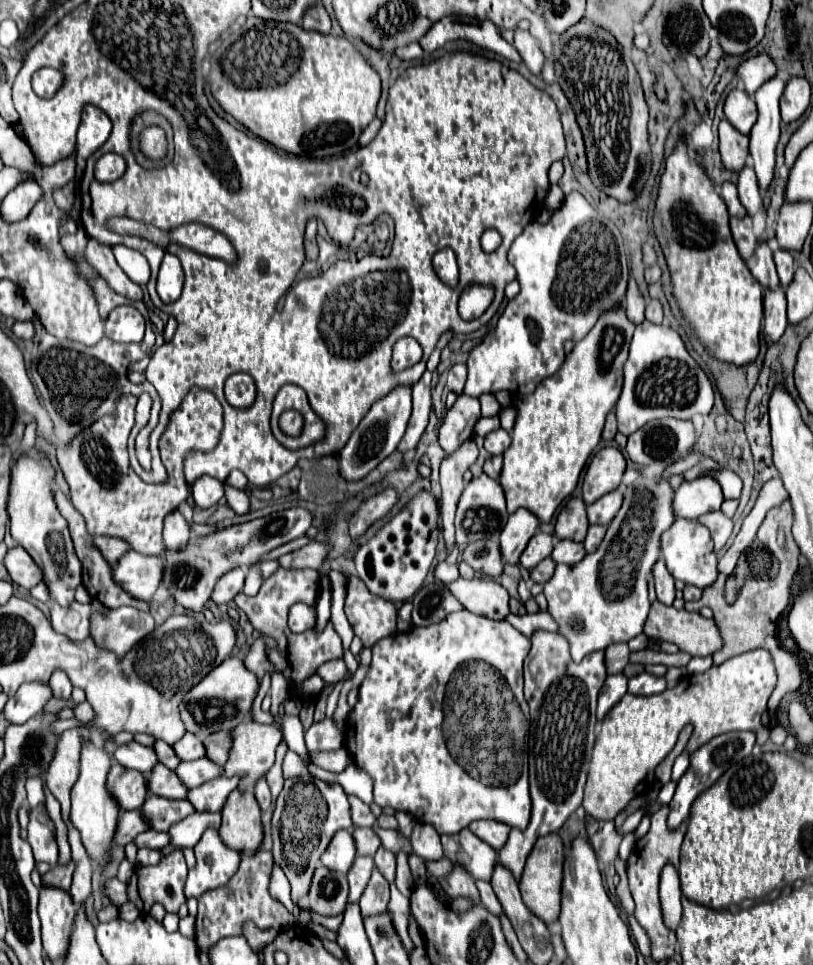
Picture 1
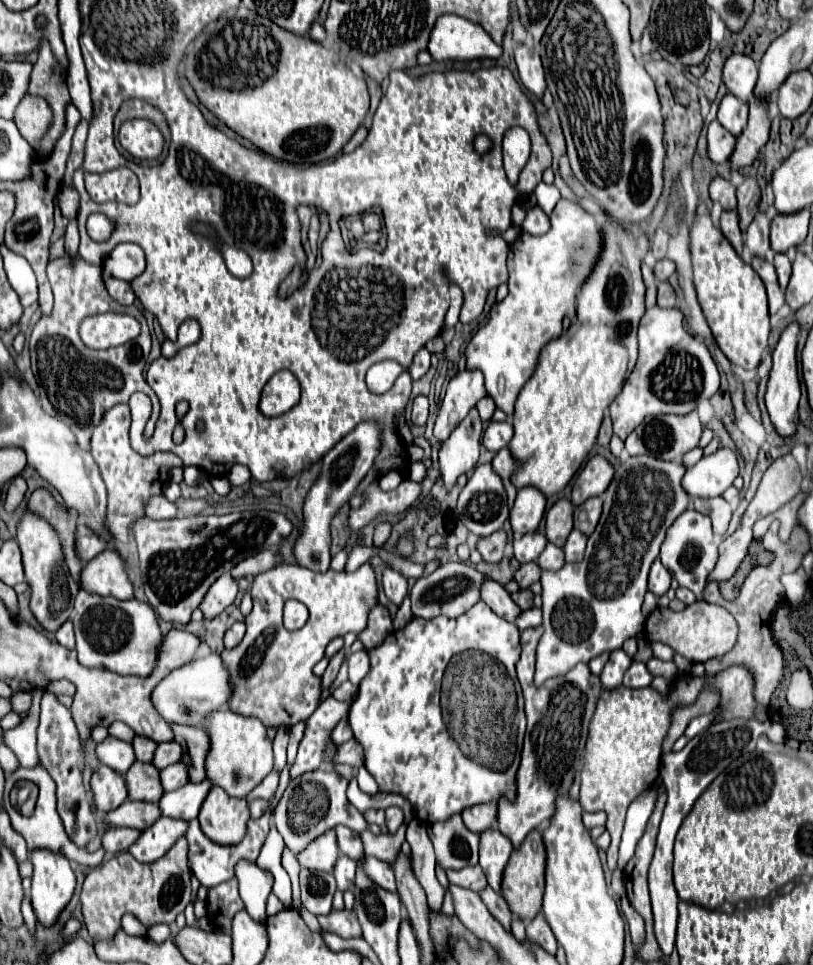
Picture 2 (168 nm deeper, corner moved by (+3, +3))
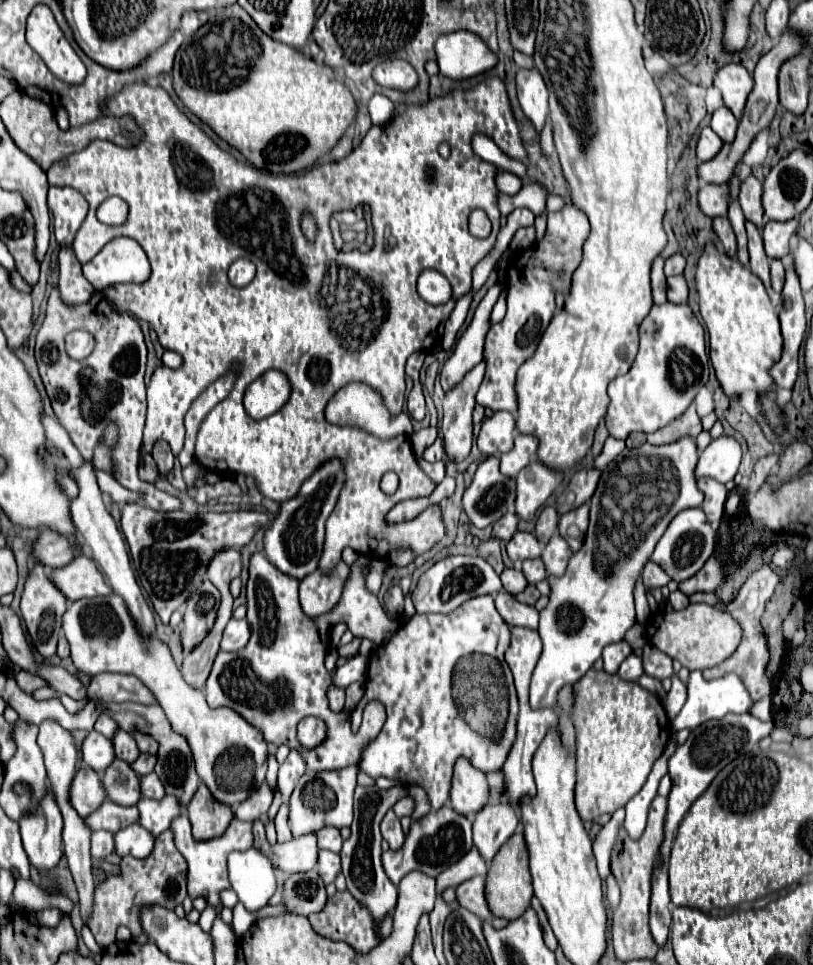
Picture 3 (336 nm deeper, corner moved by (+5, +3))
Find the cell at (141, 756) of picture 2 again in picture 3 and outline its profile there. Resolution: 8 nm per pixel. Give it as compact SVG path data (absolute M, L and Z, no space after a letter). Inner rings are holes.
M118 729L114 733L114 737L112 737L112 743L114 743L114 753L116 753L118 759L124 759L126 763L132 763L134 759L138 759L140 751L138 751L136 741L134 741L134 737L130 733Z

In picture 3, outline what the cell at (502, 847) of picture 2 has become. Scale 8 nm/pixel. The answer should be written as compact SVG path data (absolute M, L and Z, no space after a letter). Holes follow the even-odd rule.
M488 803L474 819L474 845L490 865L498 849L512 837L518 825L516 809L510 803Z

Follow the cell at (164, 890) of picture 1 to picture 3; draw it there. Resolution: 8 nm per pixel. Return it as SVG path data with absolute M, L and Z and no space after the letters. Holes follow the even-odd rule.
M164 831L156 837L154 851L148 855L148 859L134 859L134 857L122 857L120 861L122 875L106 877L106 881L96 885L94 893L94 913L90 919L90 931L96 937L96 943L106 949L110 943L116 941L116 927L126 925L132 935L140 935L140 907L142 905L162 905L166 909L174 909L184 901L186 893L186 859L180 855L180 851L174 847L172 831Z

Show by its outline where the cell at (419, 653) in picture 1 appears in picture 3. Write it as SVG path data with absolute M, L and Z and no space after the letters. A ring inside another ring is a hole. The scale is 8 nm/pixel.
M480 595L480 597L468 599L458 609L454 609L446 615L426 613L426 615L414 615L412 619L408 619L392 635L392 639L386 645L374 649L374 653L370 657L372 661L368 667L364 697L360 699L360 703L356 705L356 709L350 715L354 733L358 733L358 729L360 729L362 711L364 711L366 703L370 703L374 699L380 701L386 707L386 715L388 715L378 737L372 739L362 751L362 757L358 763L360 771L364 771L366 775L370 775L374 779L384 775L390 779L398 779L404 785L406 783L422 785L432 803L432 811L438 811L448 801L452 767L458 757L468 757L472 761L472 765L484 773L500 771L500 767L504 765L504 761L514 745L516 727L506 727L506 731L502 731L502 735L498 739L486 739L486 735L474 735L474 731L470 731L470 727L466 727L466 723L462 723L462 713L458 711L458 707L454 707L454 697L450 695L450 671L454 671L454 663L458 663L458 659L462 655L470 655L470 651L482 651L482 655L494 655L496 659L502 661L502 655L508 649L508 643L510 643L510 629L504 623L504 619L500 617L500 613L496 611L492 595Z

